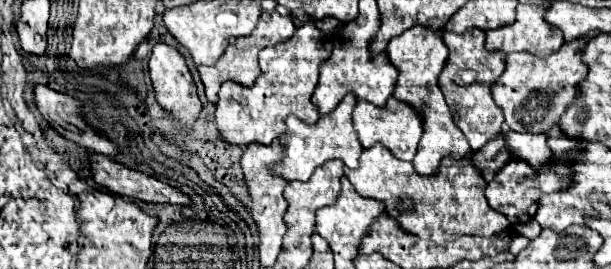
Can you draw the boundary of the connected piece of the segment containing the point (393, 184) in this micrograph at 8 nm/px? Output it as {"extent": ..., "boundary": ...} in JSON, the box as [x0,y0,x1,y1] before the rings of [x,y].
{"extent":[344,144,510,244],"boundary":[[[374,144],[362,152],[360,166],[356,170],[344,168],[344,174],[360,196],[384,202],[386,214],[396,218],[402,230],[436,244],[444,244],[458,236],[494,236],[504,232],[510,224],[504,214],[498,214],[488,206],[484,198],[486,182],[472,166],[470,158],[464,158],[464,162],[444,158],[438,174],[420,176],[412,170],[410,162],[402,162],[384,146]]]}

